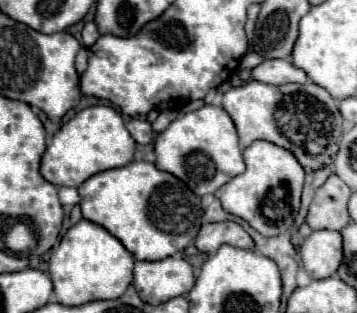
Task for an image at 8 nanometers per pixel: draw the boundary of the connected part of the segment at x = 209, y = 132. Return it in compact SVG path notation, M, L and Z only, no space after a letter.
M202 105L200 109L174 119L158 135L154 151L158 169L174 173L182 181L186 181L186 185L200 197L216 193L226 181L244 171L244 159L238 145L234 121L222 107L214 105Z

